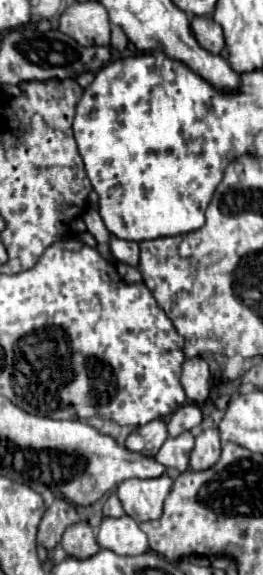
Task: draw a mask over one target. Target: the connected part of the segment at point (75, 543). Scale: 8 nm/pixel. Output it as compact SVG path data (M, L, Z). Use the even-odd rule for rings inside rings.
M80 521L72 527L68 527L68 531L62 537L62 547L64 547L66 555L74 557L74 559L88 559L100 551L94 531L86 521Z

